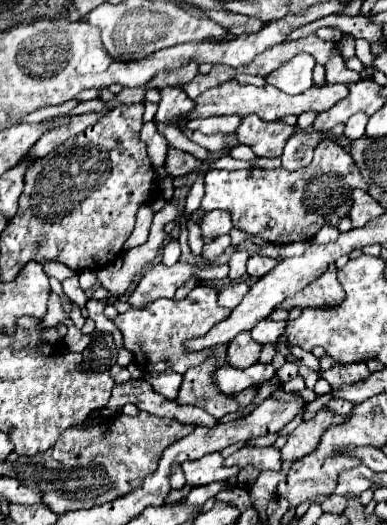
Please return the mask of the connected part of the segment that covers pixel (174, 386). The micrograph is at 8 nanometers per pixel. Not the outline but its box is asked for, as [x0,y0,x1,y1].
[145,369,181,399]

